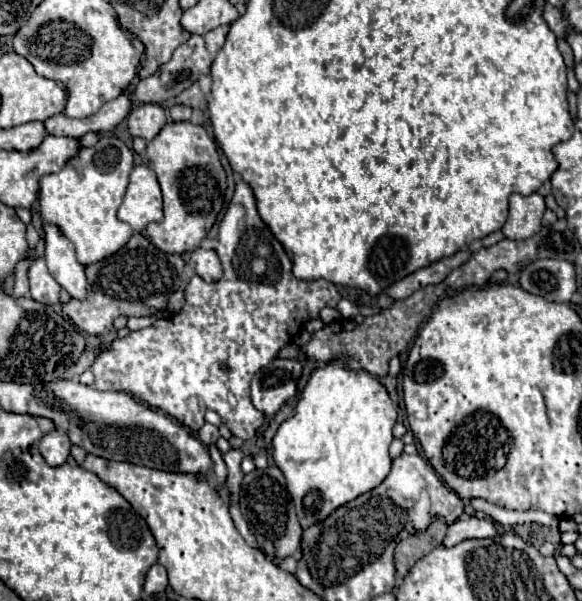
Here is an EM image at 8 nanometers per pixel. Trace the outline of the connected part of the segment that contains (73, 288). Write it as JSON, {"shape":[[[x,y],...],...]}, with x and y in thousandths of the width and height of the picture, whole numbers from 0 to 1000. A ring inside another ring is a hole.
{"shape":[[[76,374],[76,384],[79,384],[76,398],[79,398],[82,451],[103,471],[103,478],[120,488],[120,494],[148,498],[151,468],[144,441],[137,441],[127,428],[127,408],[93,374]]]}

